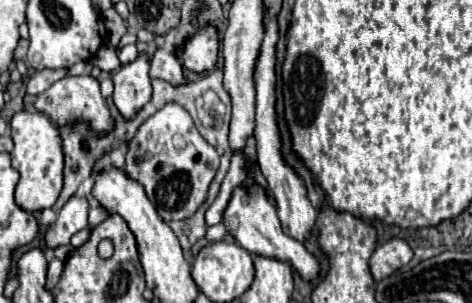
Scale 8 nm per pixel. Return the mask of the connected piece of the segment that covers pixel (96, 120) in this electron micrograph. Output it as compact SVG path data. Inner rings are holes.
M92 75L88 77L66 77L56 81L50 89L46 89L44 93L40 93L36 97L34 107L48 115L56 125L64 127L64 125L72 125L72 123L86 123L94 133L98 135L106 135L110 131L114 131L114 119L110 115L110 109L106 105L106 99L100 93L100 81Z

